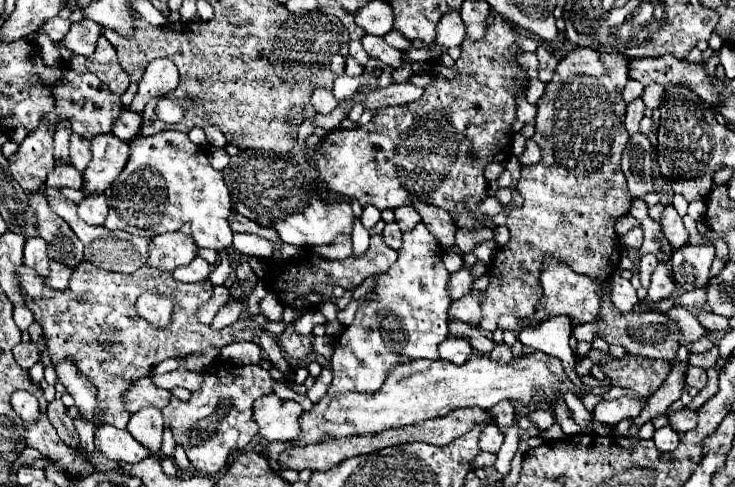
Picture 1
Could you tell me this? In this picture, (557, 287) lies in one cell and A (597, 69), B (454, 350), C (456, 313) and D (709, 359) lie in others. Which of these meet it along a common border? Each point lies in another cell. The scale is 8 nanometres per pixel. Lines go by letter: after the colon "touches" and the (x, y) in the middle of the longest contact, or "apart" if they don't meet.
A: touches (570, 268)
B: apart
C: apart
D: apart

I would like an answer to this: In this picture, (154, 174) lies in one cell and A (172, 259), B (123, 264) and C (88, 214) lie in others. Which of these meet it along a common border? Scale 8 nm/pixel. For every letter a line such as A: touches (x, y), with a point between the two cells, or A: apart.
A: touches (177, 230)
B: touches (126, 232)
C: touches (107, 208)

